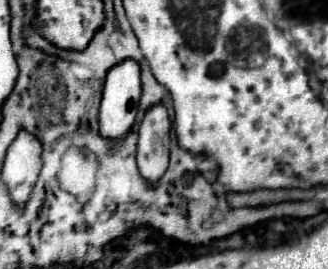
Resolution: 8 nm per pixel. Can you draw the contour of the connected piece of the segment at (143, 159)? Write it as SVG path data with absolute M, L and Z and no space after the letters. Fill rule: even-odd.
M164 103L152 105L138 129L138 169L148 183L156 183L168 167L168 145L170 145L172 123Z

